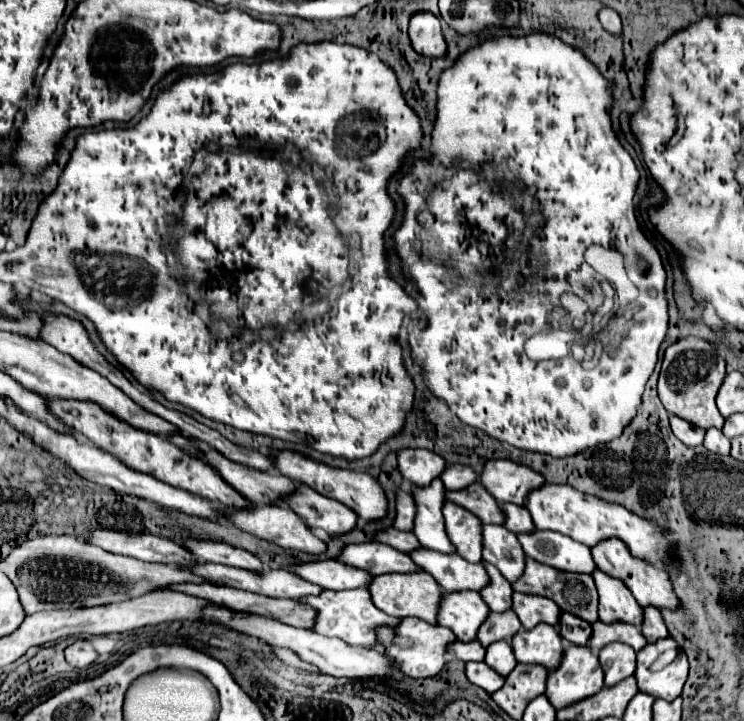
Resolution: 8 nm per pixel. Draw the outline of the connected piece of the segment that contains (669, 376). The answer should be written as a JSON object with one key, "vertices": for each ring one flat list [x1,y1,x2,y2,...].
{"vertices":[[696,336,680,338,664,352,664,362,658,380,658,396,670,414,676,414,704,430,722,428,724,418,722,414,718,414,714,398,724,376,726,376,726,360,720,356,718,348,712,342]]}

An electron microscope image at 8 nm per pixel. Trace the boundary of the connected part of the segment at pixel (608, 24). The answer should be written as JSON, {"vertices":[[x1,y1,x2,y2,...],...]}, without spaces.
{"vertices":[[604,6,604,8,598,12,598,18,600,18,602,26,604,26,608,32,612,32,612,34,620,34,620,32,622,32,620,16,618,16,618,12,614,12,612,8,606,8,606,6]]}

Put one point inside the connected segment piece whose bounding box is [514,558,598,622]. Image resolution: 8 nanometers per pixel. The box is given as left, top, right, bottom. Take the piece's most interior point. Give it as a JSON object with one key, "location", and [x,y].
{"location":[575,593]}

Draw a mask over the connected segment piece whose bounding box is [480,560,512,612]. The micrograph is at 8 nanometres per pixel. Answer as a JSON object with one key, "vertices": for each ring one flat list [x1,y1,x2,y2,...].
{"vertices":[[482,560,482,564,486,566,486,574,490,574,490,586,486,586,486,590,480,590,482,600,494,612,508,610,512,604,512,584,502,574,498,574,496,566,490,566,484,560]]}

